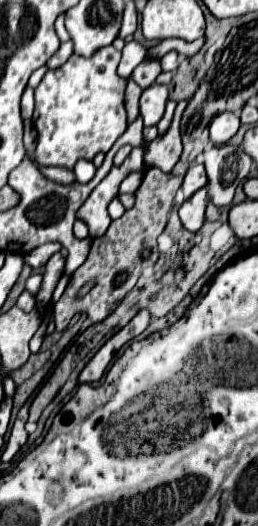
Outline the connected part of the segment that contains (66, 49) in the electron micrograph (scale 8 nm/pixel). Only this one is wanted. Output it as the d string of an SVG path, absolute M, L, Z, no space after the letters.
M64 42L62 46L60 46L60 50L48 60L48 68L58 68L58 66L62 66L70 56L74 54L74 48L72 48L72 42Z

